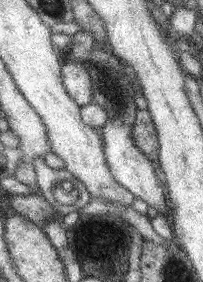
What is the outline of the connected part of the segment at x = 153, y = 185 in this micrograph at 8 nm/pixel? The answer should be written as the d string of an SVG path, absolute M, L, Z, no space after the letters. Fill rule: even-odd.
M92 50L87 61L77 60L76 64L84 66L90 73L93 102L102 106L108 114L108 121L100 129L100 133L104 141L105 157L116 182L127 188L136 198L144 200L149 207L156 208L159 214L168 215L170 208L166 205L166 188L157 162L150 160L132 140L132 128L138 116L134 97L140 96L137 81L134 82L136 86L132 86L132 78L126 74L126 66L106 50Z

